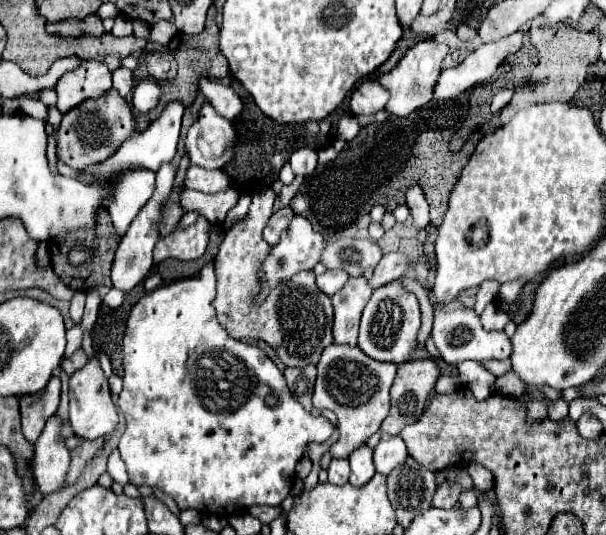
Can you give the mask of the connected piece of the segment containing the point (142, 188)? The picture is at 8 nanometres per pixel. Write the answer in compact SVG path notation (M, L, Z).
M142 169L130 171L116 181L114 203L108 209L116 235L126 233L138 209L154 195L154 191L156 191L156 175L150 171L142 171Z

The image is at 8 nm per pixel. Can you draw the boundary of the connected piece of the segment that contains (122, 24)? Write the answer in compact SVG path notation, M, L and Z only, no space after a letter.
M120 16L115 20L112 33L116 37L130 36L133 33L132 20L125 16Z

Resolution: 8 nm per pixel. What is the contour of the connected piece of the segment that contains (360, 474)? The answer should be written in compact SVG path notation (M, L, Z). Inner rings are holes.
M362 447L356 449L350 457L350 467L352 467L352 475L350 475L350 483L352 485L364 485L366 481L370 481L376 473L374 467L374 451L370 447Z

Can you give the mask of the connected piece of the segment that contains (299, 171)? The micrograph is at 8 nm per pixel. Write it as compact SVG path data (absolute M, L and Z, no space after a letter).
M302 147L302 149L294 151L292 157L290 157L290 165L292 165L294 175L302 175L302 177L314 173L316 161L318 161L316 151L314 149L308 149L308 147Z

